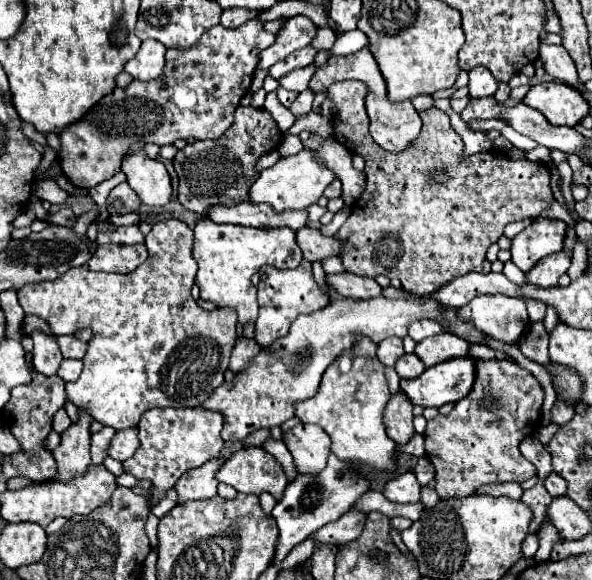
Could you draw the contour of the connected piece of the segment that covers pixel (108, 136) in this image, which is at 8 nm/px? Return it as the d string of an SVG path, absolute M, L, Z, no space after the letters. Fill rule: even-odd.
M249 20L239 28L227 30L221 24L209 28L199 44L191 46L191 50L167 50L165 70L161 78L139 82L133 80L127 88L113 88L111 94L101 98L79 122L69 124L61 134L61 150L59 150L59 166L63 174L69 178L71 184L77 188L93 188L103 180L111 178L119 168L123 156L135 144L173 144L179 138L195 138L195 140L209 140L219 138L231 124L233 112L239 106L241 98L249 92L253 82L253 72L257 66L257 54L269 48L275 42L275 36L263 30L263 24L257 20Z

